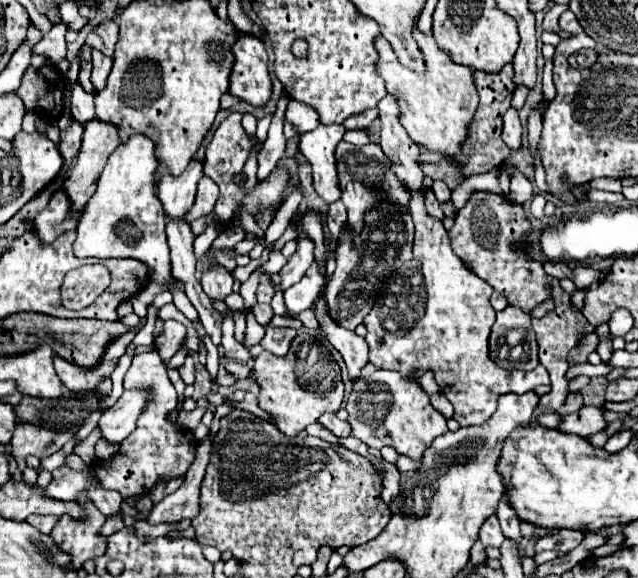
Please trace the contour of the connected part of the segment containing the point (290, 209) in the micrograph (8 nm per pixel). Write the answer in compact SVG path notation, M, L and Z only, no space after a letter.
M294 186L287 201L275 214L272 223L265 233L266 245L273 244L284 233L290 220L295 215L303 198L301 186Z

